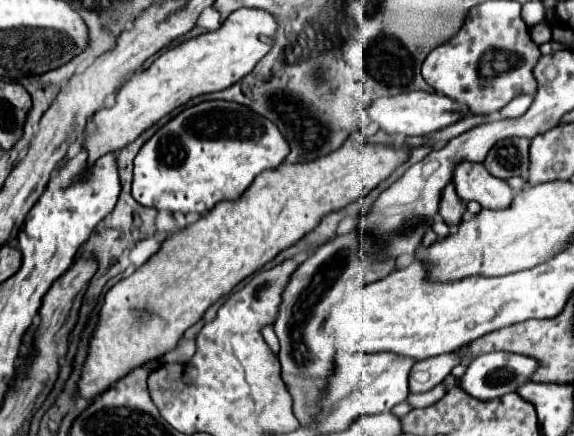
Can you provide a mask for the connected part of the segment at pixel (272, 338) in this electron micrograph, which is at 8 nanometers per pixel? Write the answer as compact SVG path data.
M274 325L262 327L262 337L264 337L264 341L270 345L270 349L272 349L274 353L278 353L280 345L278 345L278 337L276 337L276 333L274 333Z

